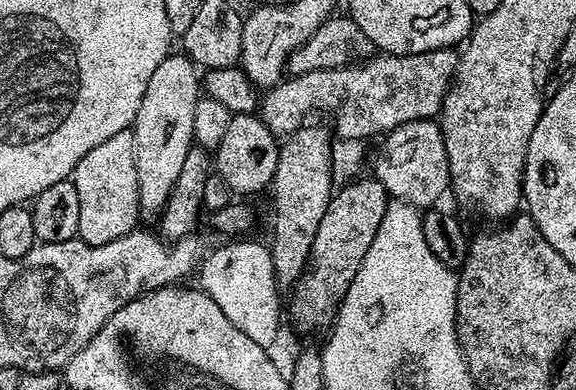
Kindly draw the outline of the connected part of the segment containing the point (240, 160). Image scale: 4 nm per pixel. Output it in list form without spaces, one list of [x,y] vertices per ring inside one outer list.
[[[233,114],[230,124],[226,124],[222,144],[218,144],[214,151],[215,173],[226,180],[233,195],[260,194],[263,190],[265,193],[271,187],[272,177],[278,168],[280,148],[281,143],[256,114]]]

